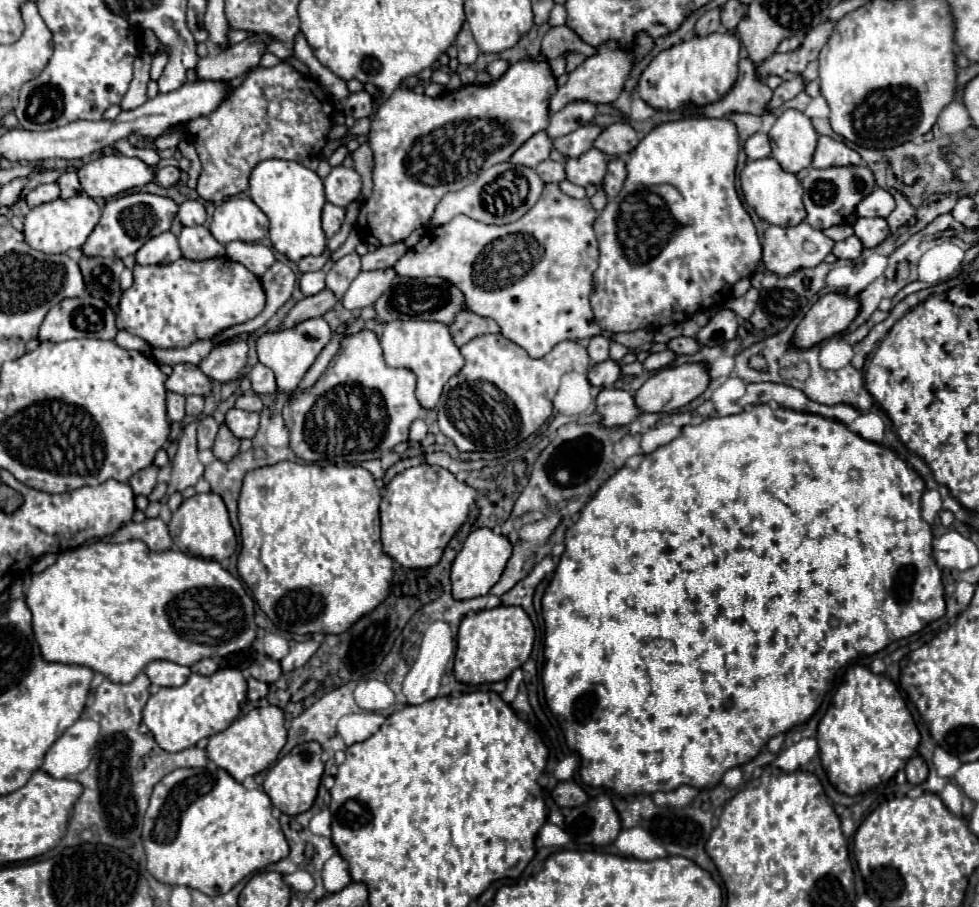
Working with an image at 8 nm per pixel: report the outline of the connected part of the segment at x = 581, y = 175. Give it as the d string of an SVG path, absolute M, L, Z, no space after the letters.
M589 149L581 157L567 159L565 171L567 171L567 179L575 185L581 187L601 185L607 171L607 159L599 149Z

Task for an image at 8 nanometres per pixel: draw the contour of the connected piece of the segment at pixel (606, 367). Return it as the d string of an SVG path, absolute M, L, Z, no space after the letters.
M607 359L605 363L593 365L593 367L589 369L589 373L587 373L587 379L589 379L589 383L591 383L593 387L603 389L603 387L613 387L615 381L619 379L619 375L621 375L621 373L619 373L619 365L617 365L615 361Z

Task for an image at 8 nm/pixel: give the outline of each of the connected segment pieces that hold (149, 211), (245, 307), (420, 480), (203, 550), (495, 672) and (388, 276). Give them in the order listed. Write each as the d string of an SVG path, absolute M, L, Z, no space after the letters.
M131 193L109 199L103 209L101 221L97 223L97 227L81 247L81 253L85 257L119 257L119 259L125 259L127 255L135 255L145 241L169 231L175 213L177 213L177 205L171 199L151 193Z
M185 257L169 265L135 265L133 285L123 291L117 329L145 339L157 349L187 347L199 339L211 339L221 329L245 323L265 309L261 281L241 263L229 257L189 261Z
M417 465L401 471L385 487L381 501L381 543L383 551L407 569L425 569L435 565L451 537L465 523L475 501L475 489L455 479L443 467Z
M197 493L185 499L169 521L169 533L171 533L173 545L179 551L185 551L185 553L191 553L203 559L223 561L231 557L233 551L237 549L237 539L235 539L235 531L229 521L227 507L217 493L201 493L201 495Z
M499 605L495 609L483 609L467 615L457 633L457 655L455 655L455 679L469 685L505 681L513 669L521 667L533 649L535 627L523 607Z
M393 269L359 273L357 279L347 289L345 297L341 299L343 307L345 309L365 309L365 307L371 307L391 287L395 275L397 273Z

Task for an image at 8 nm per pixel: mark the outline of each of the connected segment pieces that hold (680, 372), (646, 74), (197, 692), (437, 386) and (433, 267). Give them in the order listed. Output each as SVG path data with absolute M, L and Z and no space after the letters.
M685 363L679 367L665 367L657 371L653 377L649 377L641 389L635 391L635 403L637 409L643 413L671 413L687 403L691 403L695 397L699 397L709 385L707 367L701 363Z
M713 33L707 37L691 37L679 45L661 51L641 73L637 93L655 109L685 109L687 105L705 107L715 103L733 87L739 75L739 39L729 33Z
M219 669L209 677L193 673L181 687L157 689L143 709L143 723L149 727L161 749L177 753L227 729L239 715L245 699L247 681L239 669Z
M393 321L385 325L383 337L381 337L381 347L385 353L385 363L387 367L403 367L415 373L417 377L417 401L421 403L423 409L431 411L435 409L443 385L461 371L463 367L463 357L459 349L455 347L449 327L445 323L427 323L427 321Z
M549 183L535 207L515 223L497 227L457 215L447 225L429 229L421 241L397 261L395 271L405 277L443 277L447 283L461 287L467 311L497 321L501 335L523 347L529 357L541 359L565 339L577 341L603 333L593 317L589 301L593 293L593 271L599 261L597 237L593 231L595 217L597 211L587 197L573 199L561 193L555 183Z

